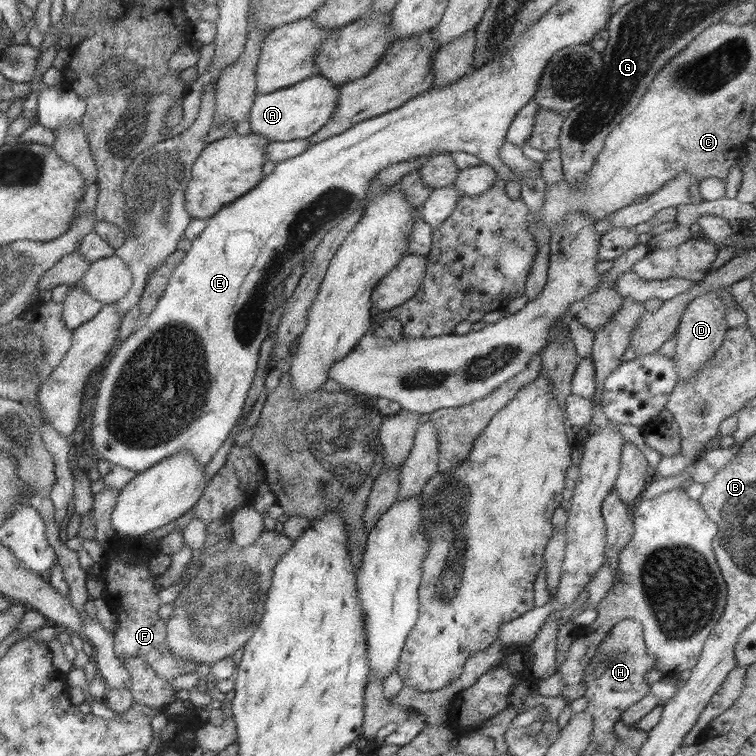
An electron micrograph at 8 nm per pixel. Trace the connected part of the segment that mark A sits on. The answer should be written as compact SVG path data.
M311 75L302 81L269 94L256 94L248 116L252 132L275 142L310 137L331 117L339 97L339 85L321 75Z

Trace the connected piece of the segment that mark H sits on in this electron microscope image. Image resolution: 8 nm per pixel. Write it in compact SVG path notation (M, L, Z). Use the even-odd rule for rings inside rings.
M623 619L611 627L603 639L599 641L587 671L584 673L585 694L587 707L582 711L592 722L592 732L589 743L597 745L597 753L609 753L616 744L613 726L620 718L620 712L635 704L650 694L650 686L644 680L645 674L653 670L657 663L655 655L647 653L647 647L642 637L642 626L639 621Z

